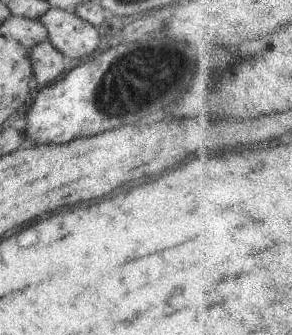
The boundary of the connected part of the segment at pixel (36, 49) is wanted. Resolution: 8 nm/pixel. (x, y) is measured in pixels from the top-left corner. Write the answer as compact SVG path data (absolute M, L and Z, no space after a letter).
M45 40L32 46L33 50L29 50L29 58L33 54L33 78L37 80L39 86L50 85L54 80L57 80L63 70L62 52L59 52L49 40Z

